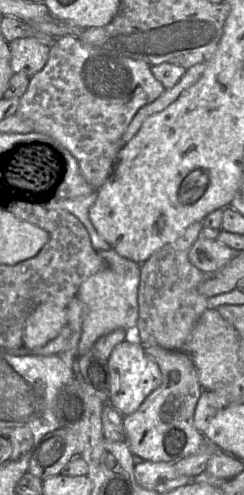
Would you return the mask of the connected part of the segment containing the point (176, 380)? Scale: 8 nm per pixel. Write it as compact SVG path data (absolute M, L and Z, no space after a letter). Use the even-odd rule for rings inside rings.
M157 345L143 347L157 363L162 381L134 413L123 417L126 442L131 453L144 461L175 463L210 444L194 425L194 412L203 388L193 361L185 352Z

